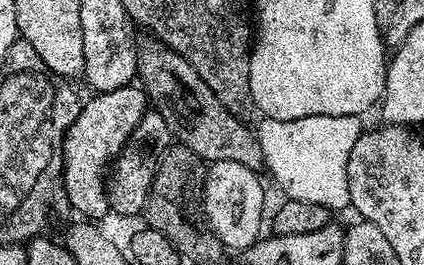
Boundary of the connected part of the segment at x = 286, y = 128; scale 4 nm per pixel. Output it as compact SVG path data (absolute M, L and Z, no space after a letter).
M342 114L341 116L309 116L308 118L298 118L297 120L277 120L266 116L258 119L257 133L261 152L263 153L263 163L266 173L271 173L275 177L275 182L284 190L287 198L297 200L309 200L309 204L321 204L325 209L332 212L347 210L351 204L349 196L349 184L347 183L347 165L349 164L349 154L353 152L353 144L357 144L359 135L364 133L363 118L357 114Z

